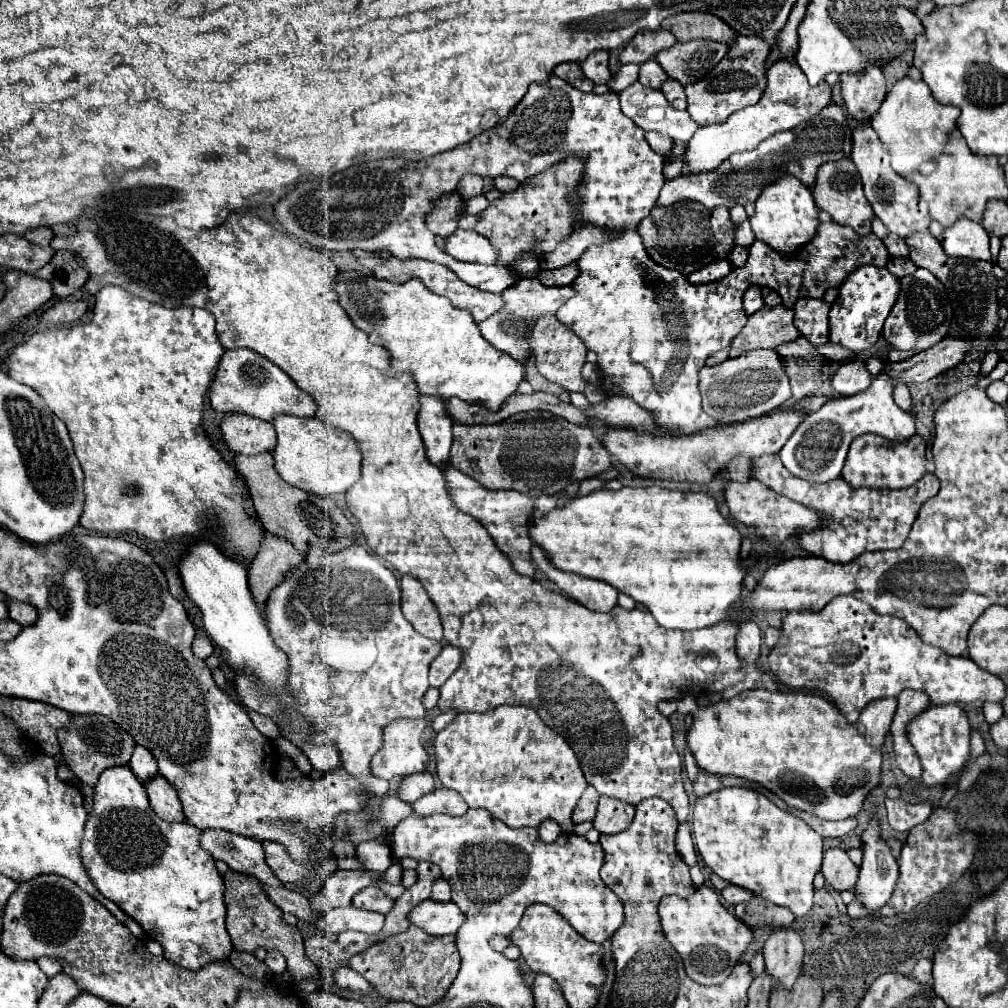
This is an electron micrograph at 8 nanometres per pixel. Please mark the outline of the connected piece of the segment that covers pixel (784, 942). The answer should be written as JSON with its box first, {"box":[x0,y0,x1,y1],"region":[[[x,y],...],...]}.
{"box":[764,930,804,990],"region":[[[792,930],[774,932],[764,944],[764,970],[768,976],[790,990],[801,972],[804,945]]]}

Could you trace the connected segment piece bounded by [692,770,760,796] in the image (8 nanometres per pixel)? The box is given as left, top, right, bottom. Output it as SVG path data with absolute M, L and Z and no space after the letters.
M702 770L696 774L692 786L694 786L694 794L696 796L706 796L710 792L716 792L716 790L724 788L724 786L750 786L750 788L760 790L760 784L756 784L752 780L738 778L738 776L720 776L720 774L716 776L716 774L702 772Z

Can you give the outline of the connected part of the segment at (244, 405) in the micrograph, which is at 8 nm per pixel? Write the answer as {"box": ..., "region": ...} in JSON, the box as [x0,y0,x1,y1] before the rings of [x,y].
{"box":[210,348,316,422],"region":[[[246,348],[226,350],[222,354],[218,372],[214,376],[214,384],[210,388],[210,400],[216,412],[236,412],[266,422],[272,422],[280,414],[294,414],[301,418],[310,418],[316,414],[314,400],[304,390],[300,390],[284,370],[280,370],[268,358]]]}

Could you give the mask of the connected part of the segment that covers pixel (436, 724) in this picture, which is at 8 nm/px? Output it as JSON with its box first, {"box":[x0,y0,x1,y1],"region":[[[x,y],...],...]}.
{"box":[433,709,459,733],"region":[[[451,709],[448,712],[445,712],[439,716],[437,716],[433,723],[433,730],[438,733],[443,730],[452,720],[459,714],[459,712],[455,709]]]}

